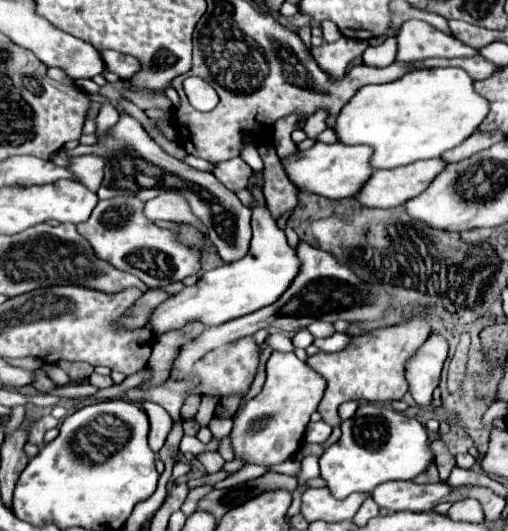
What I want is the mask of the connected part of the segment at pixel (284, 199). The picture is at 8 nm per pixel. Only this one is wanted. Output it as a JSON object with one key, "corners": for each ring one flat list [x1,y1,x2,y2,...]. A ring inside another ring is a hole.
{"corners":[[260,144,258,152,264,160,264,170,262,170,264,188,262,190,266,196,266,206,270,214,274,216,274,220,278,220,282,214,294,210,298,188,288,180,286,172,282,170,280,158,272,144]]}

